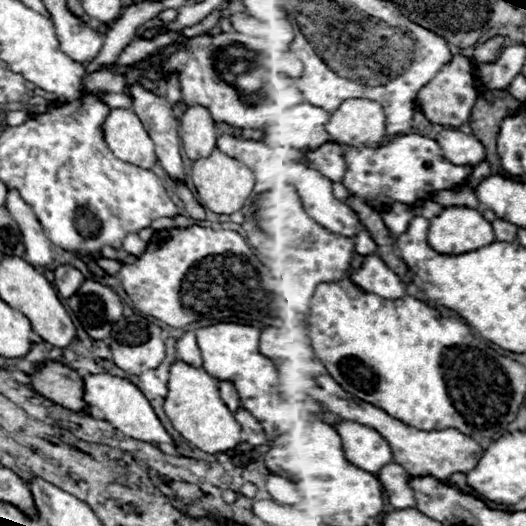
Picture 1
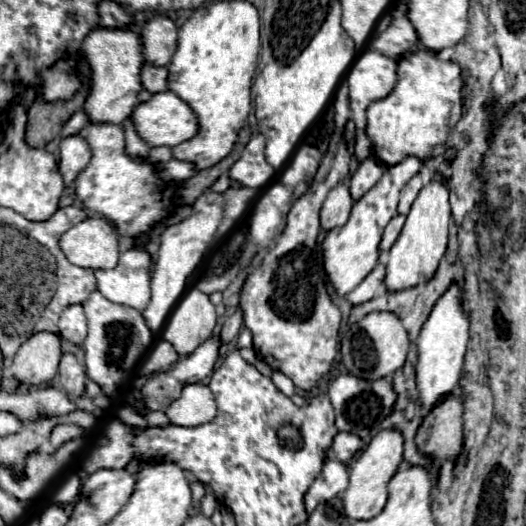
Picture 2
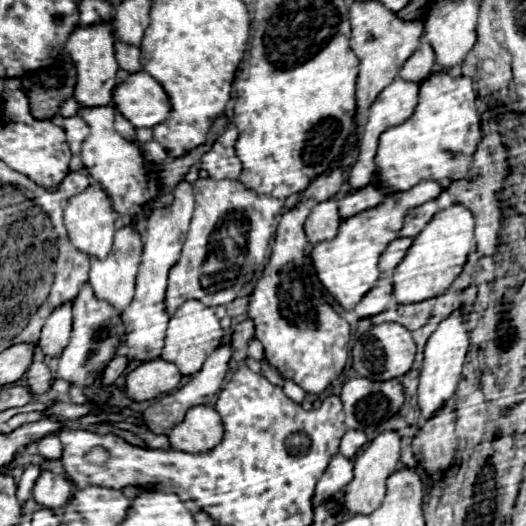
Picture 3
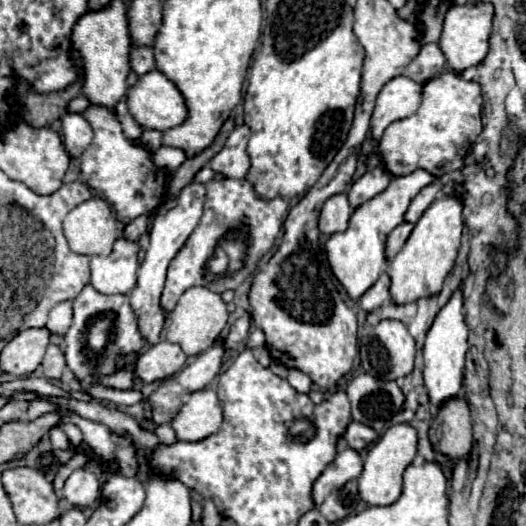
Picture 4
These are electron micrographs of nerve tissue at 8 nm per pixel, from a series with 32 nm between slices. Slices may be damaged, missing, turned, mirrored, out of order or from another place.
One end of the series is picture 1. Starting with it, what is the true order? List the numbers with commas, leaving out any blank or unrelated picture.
1, 4, 2, 3

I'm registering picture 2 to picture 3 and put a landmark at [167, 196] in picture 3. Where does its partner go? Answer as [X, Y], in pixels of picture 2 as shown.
[186, 210]

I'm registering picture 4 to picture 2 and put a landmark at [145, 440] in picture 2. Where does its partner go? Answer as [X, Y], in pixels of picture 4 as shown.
[153, 454]

